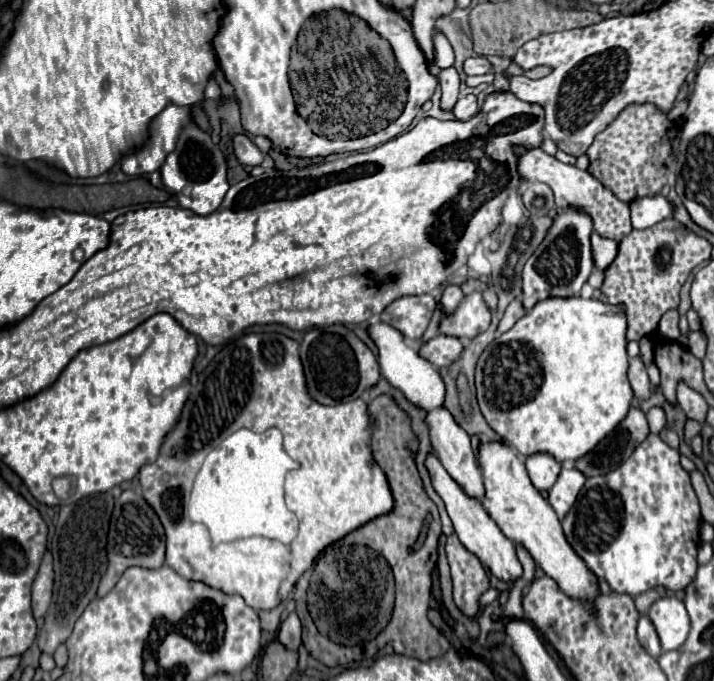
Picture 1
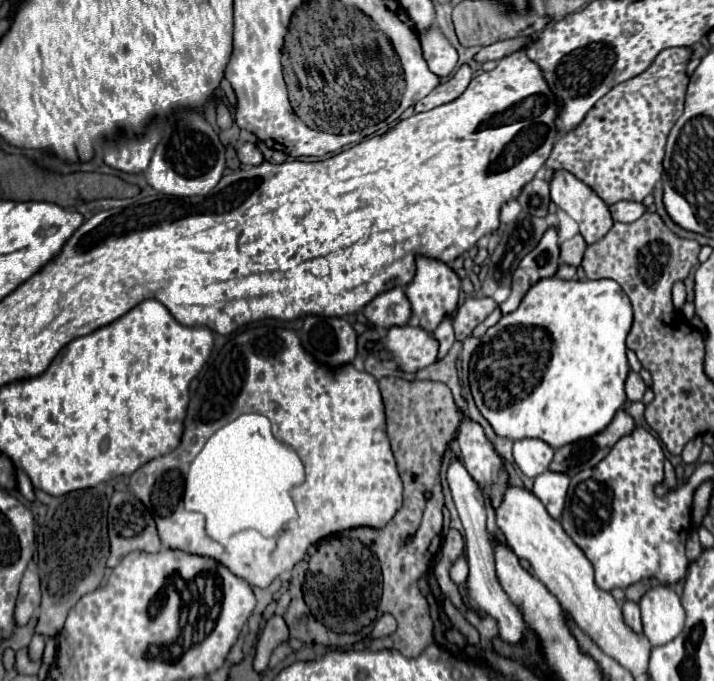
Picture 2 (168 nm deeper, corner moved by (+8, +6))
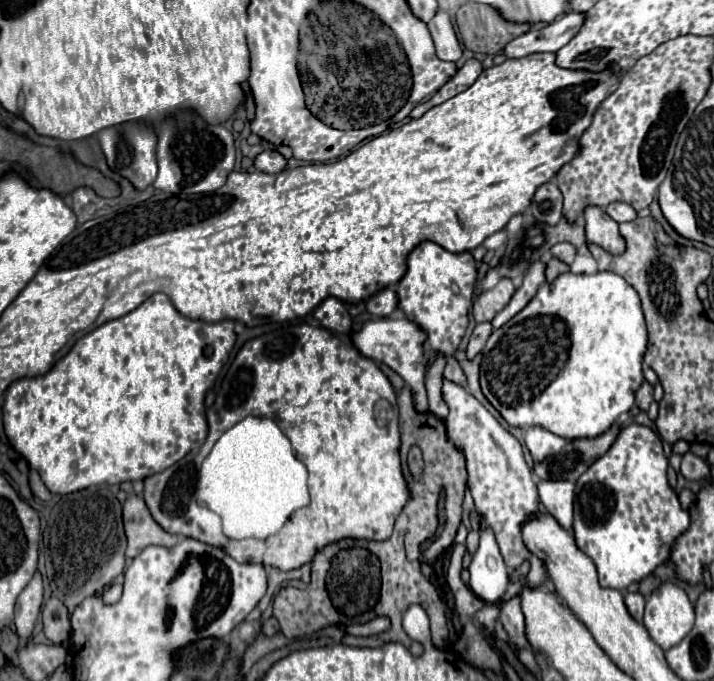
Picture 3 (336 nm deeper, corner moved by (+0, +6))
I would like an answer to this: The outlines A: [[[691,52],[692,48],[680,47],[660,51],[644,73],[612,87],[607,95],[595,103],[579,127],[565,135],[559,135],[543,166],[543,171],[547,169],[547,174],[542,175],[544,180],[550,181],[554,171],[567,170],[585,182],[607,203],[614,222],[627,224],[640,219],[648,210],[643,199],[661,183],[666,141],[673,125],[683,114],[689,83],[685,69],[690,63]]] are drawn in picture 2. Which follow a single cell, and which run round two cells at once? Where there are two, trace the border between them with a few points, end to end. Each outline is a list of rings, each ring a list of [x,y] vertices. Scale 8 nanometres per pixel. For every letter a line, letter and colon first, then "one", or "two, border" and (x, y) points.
A: two, border (641, 202), (623, 199), (609, 206)

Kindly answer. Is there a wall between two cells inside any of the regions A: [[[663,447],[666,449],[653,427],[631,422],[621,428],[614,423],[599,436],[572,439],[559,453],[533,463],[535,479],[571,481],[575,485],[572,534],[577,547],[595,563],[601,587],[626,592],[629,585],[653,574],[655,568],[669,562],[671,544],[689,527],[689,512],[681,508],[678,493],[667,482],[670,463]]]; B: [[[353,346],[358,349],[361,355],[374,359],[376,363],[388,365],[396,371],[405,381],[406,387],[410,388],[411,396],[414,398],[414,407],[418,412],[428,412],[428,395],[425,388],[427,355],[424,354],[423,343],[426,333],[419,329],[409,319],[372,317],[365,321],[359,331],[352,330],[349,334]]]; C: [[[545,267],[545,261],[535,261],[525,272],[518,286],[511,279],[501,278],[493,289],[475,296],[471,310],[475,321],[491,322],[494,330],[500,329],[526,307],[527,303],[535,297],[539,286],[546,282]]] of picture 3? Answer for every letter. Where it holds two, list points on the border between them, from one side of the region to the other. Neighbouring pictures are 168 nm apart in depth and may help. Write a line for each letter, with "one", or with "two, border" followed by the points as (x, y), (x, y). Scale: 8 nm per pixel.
A: two, border (622, 428), (616, 434), (609, 448), (576, 479), (574, 484)
B: one
C: two, border (517, 286), (506, 305), (489, 321)

